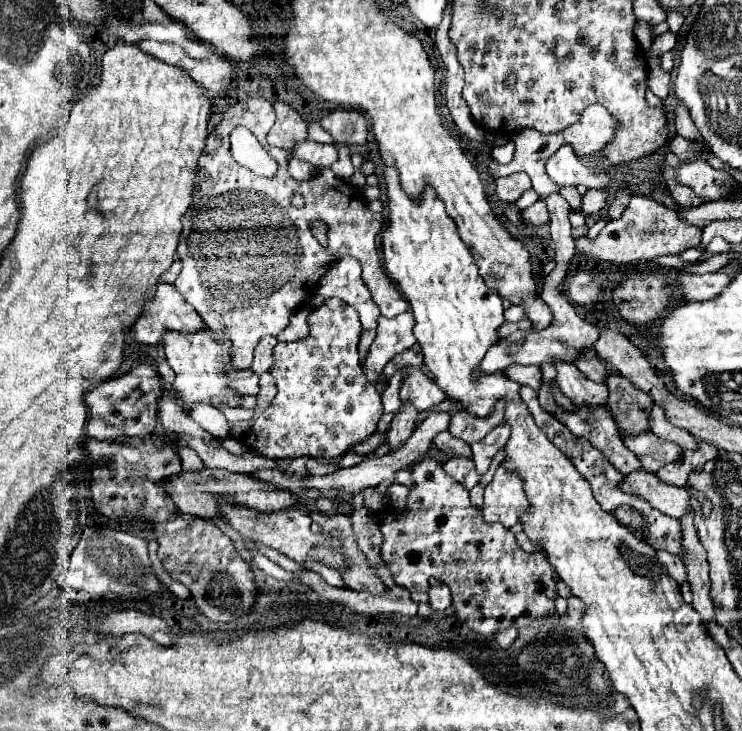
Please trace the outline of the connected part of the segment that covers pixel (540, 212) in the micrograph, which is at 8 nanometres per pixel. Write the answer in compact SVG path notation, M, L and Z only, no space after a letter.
M537 200L533 206L521 210L521 218L527 220L529 224L547 224L549 222L549 212L547 212L547 204L543 200Z

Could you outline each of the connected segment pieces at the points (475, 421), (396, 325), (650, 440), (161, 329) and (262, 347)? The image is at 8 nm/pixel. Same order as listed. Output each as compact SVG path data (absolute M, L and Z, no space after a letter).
M503 402L495 406L495 414L491 418L475 418L467 412L449 412L449 432L455 438L461 438L465 442L481 442L487 436L487 430L497 426L503 418Z
M403 312L395 318L379 318L377 326L377 338L373 340L365 360L361 360L363 368L383 372L385 364L395 356L401 354L403 350L411 348L417 340L413 334L413 314Z
M641 434L639 438L623 438L623 442L633 450L633 454L641 460L645 472L657 472L667 464L681 462L683 450L667 440L651 434Z
M159 282L153 299L145 303L144 311L135 324L131 326L131 334L137 342L141 344L149 344L149 346L159 346L163 340L164 332L183 332L183 334L191 334L191 332L199 332L205 330L205 322L203 318L197 314L197 310L187 304L181 294L175 290L175 286Z
M263 338L257 348L255 348L255 360L253 360L253 366L251 370L257 372L257 370L269 370L273 366L273 348L277 344L277 338Z

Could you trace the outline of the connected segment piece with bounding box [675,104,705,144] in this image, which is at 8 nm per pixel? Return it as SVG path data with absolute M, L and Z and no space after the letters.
M679 104L677 110L675 110L675 130L677 130L679 136L683 136L687 140L695 140L699 144L705 144L705 140L701 138L699 130L695 128L695 124L693 124L693 120L689 116L687 106L683 106L683 104Z

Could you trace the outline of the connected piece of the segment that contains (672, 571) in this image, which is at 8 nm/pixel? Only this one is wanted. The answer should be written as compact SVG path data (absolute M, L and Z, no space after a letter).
M665 550L657 551L657 559L667 568L669 575L682 585L688 581L685 566L679 556Z

